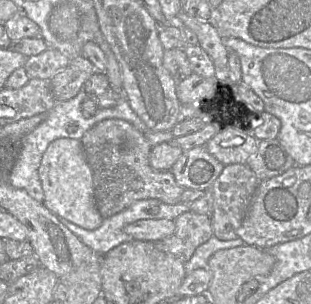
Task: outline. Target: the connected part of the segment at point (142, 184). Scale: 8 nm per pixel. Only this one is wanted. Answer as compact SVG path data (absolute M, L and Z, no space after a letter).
M106 119L87 130L80 139L92 171L96 206L106 219L134 202L158 199L167 204L179 204L184 188L178 185L170 171L157 171L150 165L152 146L143 133L122 119Z

